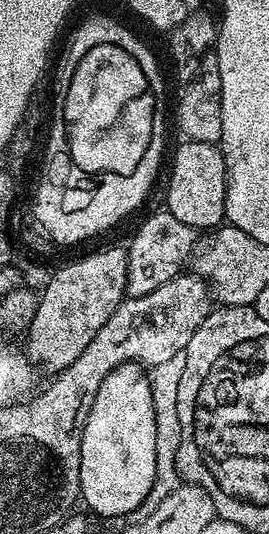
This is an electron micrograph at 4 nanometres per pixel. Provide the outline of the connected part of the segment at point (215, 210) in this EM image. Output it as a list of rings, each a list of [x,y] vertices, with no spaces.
[[[181,141],[176,155],[172,158],[172,171],[168,174],[168,202],[166,209],[182,224],[197,232],[208,232],[219,227],[225,221],[224,205],[228,173],[224,163],[224,154],[215,142]]]

